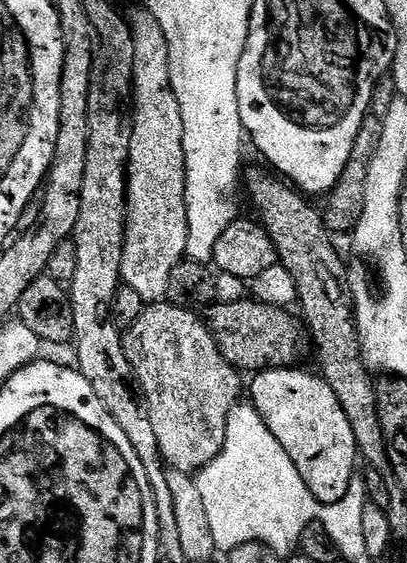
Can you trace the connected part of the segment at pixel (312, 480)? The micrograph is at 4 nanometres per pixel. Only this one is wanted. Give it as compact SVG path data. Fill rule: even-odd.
M304 367L265 369L263 373L257 373L251 378L250 403L262 415L274 439L282 443L282 451L286 451L294 467L298 467L298 475L302 475L306 487L312 492L312 498L320 502L321 506L326 506L338 503L350 491L357 476L358 450L354 431L350 427L350 419L346 419L346 411L342 411L342 403L338 403L338 395L330 391L323 377L315 372L312 373L307 373Z

